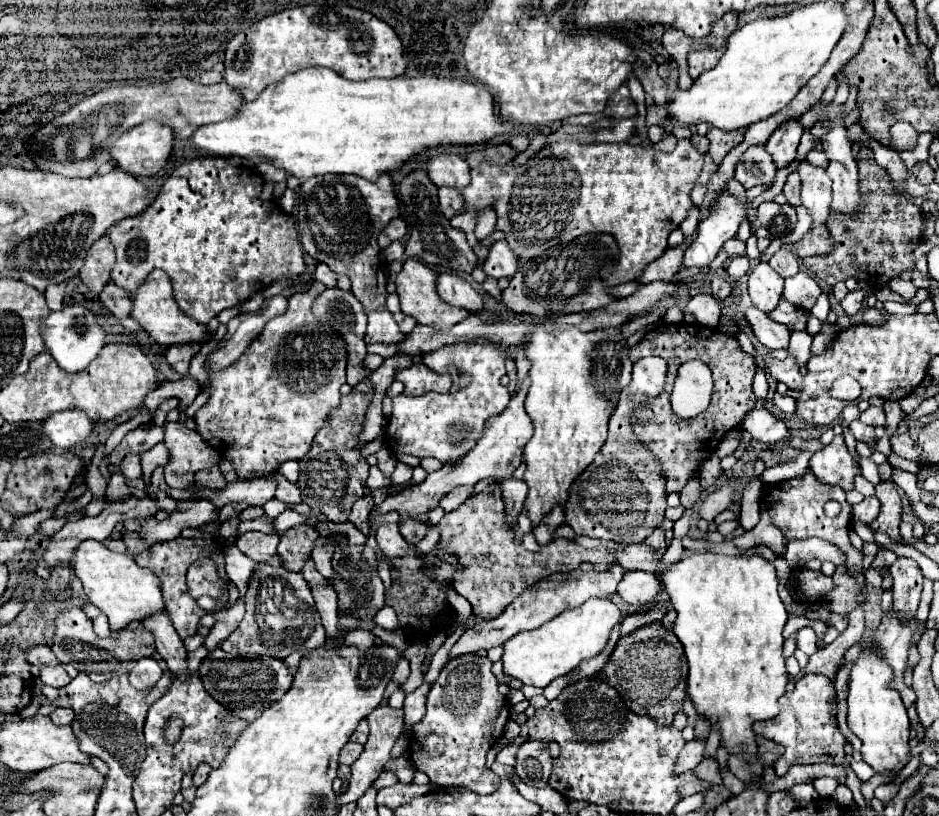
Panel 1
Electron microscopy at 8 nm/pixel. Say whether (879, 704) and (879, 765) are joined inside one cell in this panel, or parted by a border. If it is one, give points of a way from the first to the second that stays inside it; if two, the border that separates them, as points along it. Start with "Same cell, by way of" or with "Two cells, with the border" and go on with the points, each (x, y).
Same cell, by way of (881, 735)

